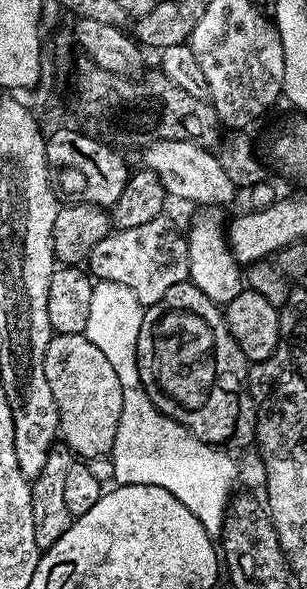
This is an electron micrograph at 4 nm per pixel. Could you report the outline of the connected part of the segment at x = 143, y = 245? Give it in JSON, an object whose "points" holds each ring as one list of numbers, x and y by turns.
{"points":[[164,215,156,216,151,222,143,222,143,226,135,226,131,230,110,231,91,250,87,268,97,280,119,282,127,286,135,294,142,306,159,302,167,290,176,284,184,284,189,280,189,242,184,231,181,232,165,220]]}

